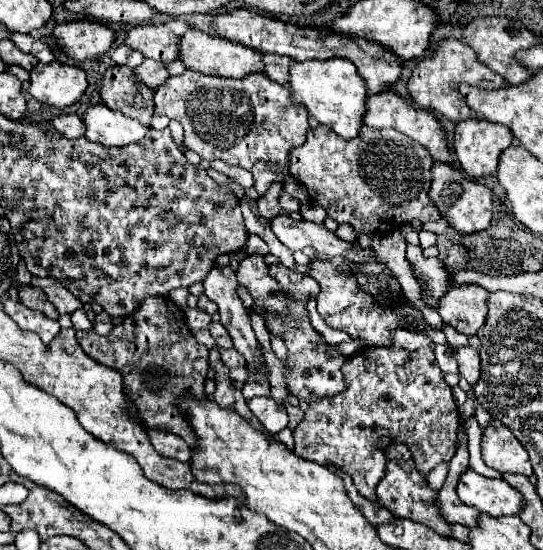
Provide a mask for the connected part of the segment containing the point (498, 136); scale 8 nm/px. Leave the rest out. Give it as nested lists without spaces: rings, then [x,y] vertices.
[[[466,120],[456,124],[454,152],[468,176],[480,178],[496,172],[500,154],[512,144],[514,134],[500,124]]]

